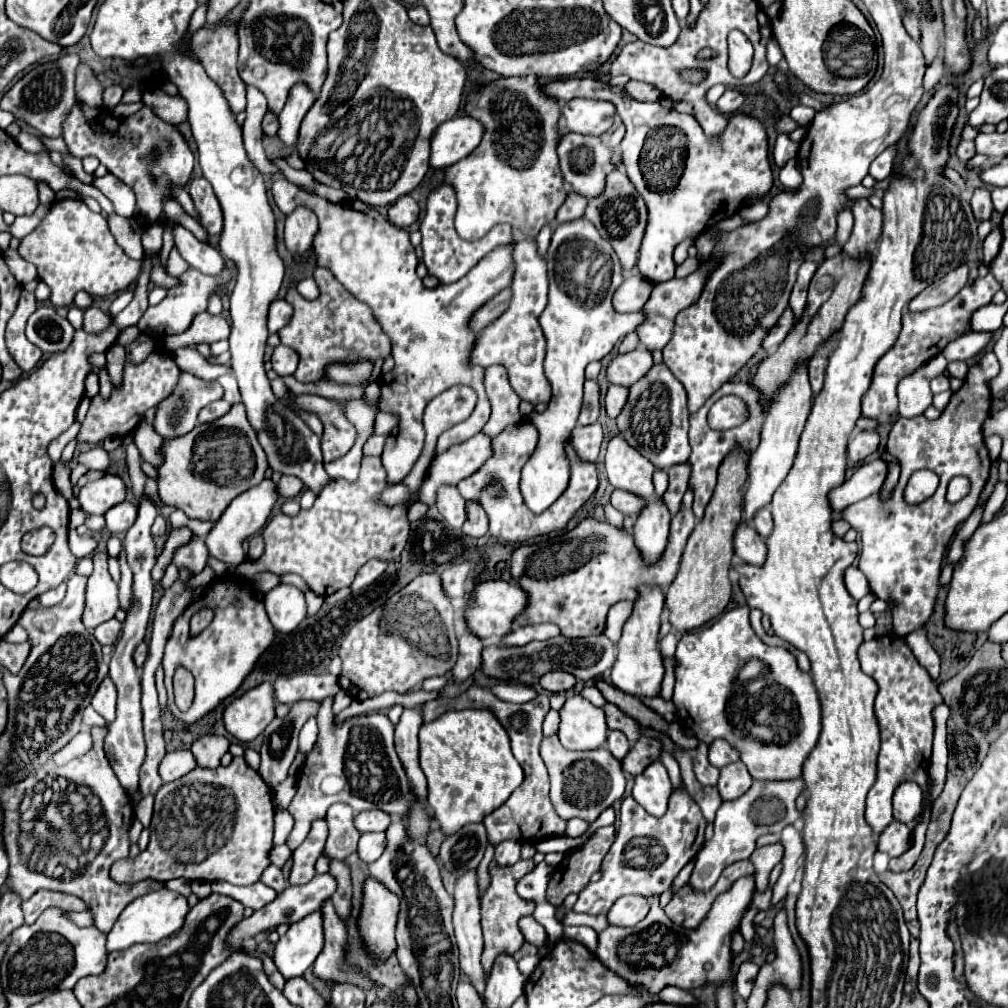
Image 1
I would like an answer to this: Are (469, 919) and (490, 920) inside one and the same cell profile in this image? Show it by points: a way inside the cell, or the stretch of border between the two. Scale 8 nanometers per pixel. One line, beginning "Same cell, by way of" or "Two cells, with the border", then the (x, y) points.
Two cells, with the border (481, 894), (480, 923), (482, 926), (482, 935), (484, 940), (483, 951), (481, 954), (481, 964), (484, 966), (487, 976)

